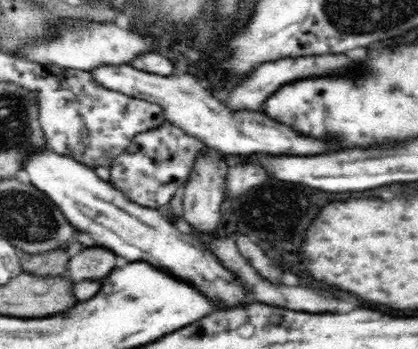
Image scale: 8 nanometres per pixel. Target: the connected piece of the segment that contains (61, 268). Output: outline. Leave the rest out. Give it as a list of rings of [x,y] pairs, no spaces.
[[[68,249],[54,250],[53,252],[28,256],[21,254],[21,269],[33,276],[55,277],[64,276],[67,273],[67,265],[70,257]]]

